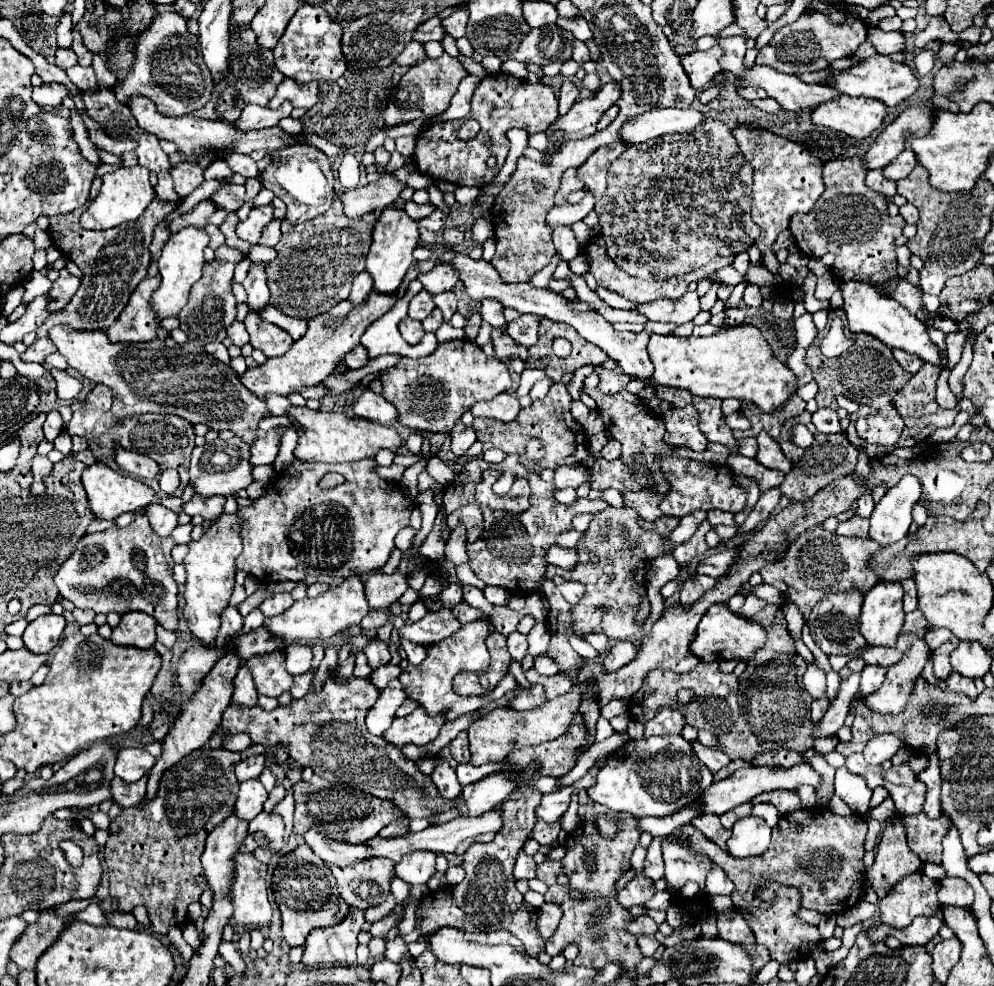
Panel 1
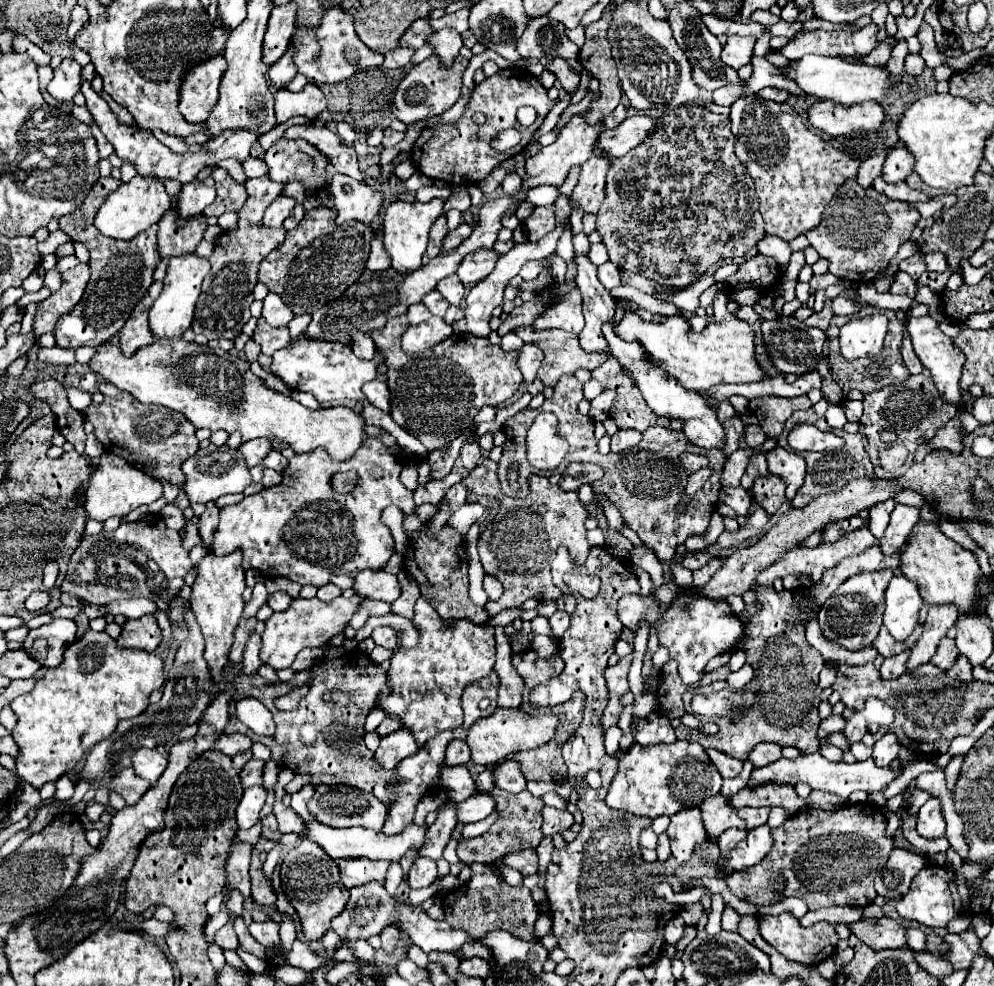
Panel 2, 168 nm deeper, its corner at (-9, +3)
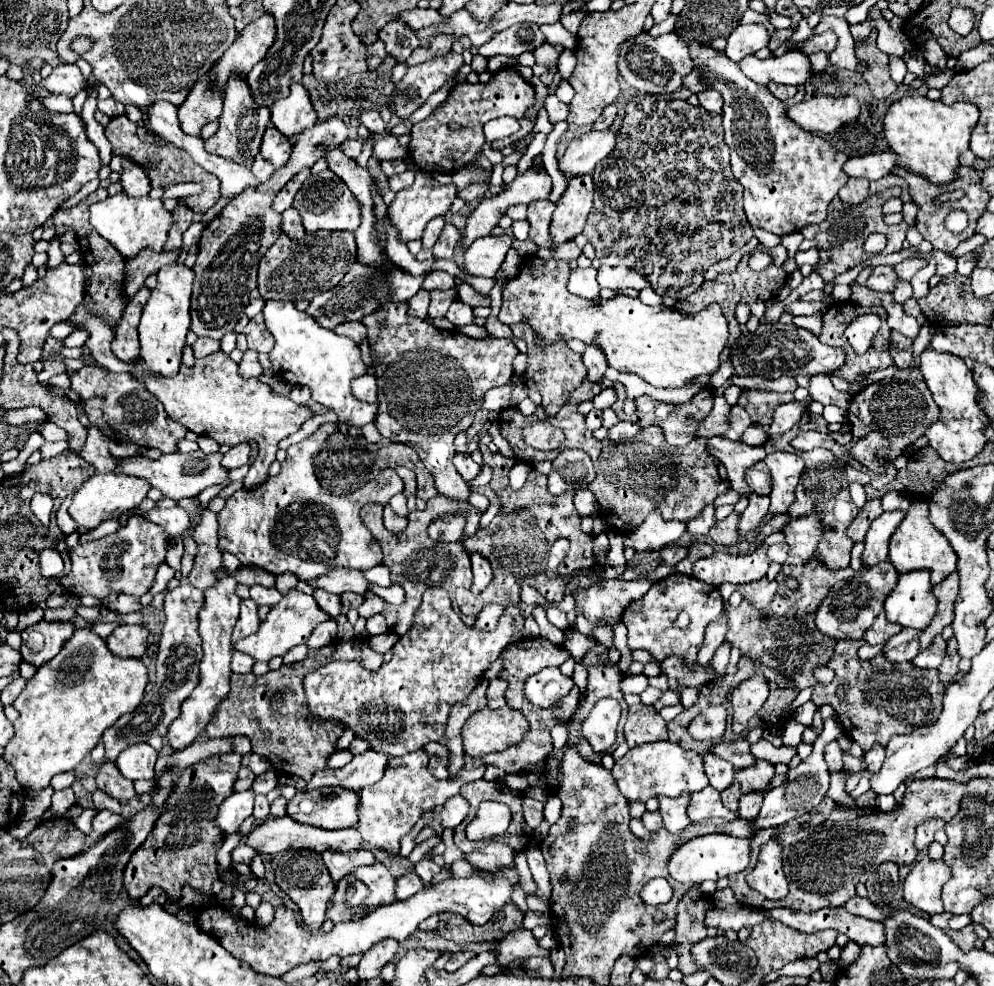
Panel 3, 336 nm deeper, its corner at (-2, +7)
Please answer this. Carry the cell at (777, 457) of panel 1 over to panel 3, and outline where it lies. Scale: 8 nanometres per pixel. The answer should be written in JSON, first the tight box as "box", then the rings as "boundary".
{"box":[765,452,803,514],"boundary":[[[771,452],[765,458],[771,472],[771,508],[769,514],[785,514],[795,496],[795,486],[803,472],[803,458],[789,452]]]}

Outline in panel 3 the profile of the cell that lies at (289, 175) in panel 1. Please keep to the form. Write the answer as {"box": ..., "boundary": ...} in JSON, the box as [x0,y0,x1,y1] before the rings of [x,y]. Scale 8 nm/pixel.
{"box":[261,124,293,168],"boundary":[[[269,124],[263,136],[263,142],[261,142],[261,156],[267,162],[271,162],[275,168],[281,168],[289,160],[291,150],[293,150],[291,140],[285,134],[277,132],[273,124]]]}

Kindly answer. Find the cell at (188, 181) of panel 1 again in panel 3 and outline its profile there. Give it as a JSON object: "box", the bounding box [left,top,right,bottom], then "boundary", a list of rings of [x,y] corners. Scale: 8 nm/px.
{"box":[163,202,193,250],"boundary":[[[179,202],[177,208],[173,210],[173,226],[169,230],[169,240],[163,246],[165,250],[181,250],[181,236],[191,226],[191,218],[193,210],[189,210],[189,206]]]}

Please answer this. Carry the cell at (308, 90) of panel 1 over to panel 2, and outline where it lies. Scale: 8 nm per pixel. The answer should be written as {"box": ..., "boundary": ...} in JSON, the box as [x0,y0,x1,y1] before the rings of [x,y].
{"box":[274,84,326,124],"boundary":[[[306,84],[302,92],[280,90],[274,96],[274,100],[276,100],[276,120],[278,120],[278,124],[284,124],[288,118],[294,118],[294,116],[304,116],[312,122],[326,108],[324,94],[314,84]]]}

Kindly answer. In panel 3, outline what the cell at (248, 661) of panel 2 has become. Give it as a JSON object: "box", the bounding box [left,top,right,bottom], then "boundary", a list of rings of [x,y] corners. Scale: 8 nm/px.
{"box":[233,598,259,644],"boundary":[[[249,598],[249,600],[243,600],[241,604],[241,616],[233,628],[233,644],[239,642],[241,638],[247,638],[249,634],[255,634],[257,628],[259,628],[259,616],[257,616],[257,604]]]}

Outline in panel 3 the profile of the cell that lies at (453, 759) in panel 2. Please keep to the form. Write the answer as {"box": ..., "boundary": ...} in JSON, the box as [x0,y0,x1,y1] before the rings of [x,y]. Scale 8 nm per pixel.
{"box":[425,742,449,778],"boundary":[[[433,742],[425,746],[425,752],[429,754],[429,770],[437,778],[447,778],[449,772],[449,748],[441,742]]]}

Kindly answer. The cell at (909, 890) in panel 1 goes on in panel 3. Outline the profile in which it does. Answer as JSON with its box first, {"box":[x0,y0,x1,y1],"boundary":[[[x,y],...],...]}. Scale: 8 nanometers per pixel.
{"box":[903,856,951,916],"boundary":[[[923,856],[911,866],[911,872],[903,882],[903,900],[929,916],[943,912],[941,888],[949,876],[951,872],[943,860]]]}

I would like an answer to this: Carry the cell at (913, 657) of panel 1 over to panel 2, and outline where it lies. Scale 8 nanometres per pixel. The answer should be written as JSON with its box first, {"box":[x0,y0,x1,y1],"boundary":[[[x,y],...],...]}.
{"box":[908,604,958,670],"boundary":[[[956,604],[928,606],[928,618],[926,618],[926,624],[924,624],[924,632],[922,632],[920,640],[916,642],[916,646],[912,648],[908,670],[914,670],[920,664],[930,662],[932,654],[938,648],[940,638],[944,638],[946,632],[948,632],[948,628],[954,626],[956,618],[958,618]]]}

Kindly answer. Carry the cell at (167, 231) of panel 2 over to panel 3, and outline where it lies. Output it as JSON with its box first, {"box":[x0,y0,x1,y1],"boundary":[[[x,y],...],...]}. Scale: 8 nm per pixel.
{"box":[125,248,179,298],"boundary":[[[143,248],[133,260],[125,266],[125,294],[131,298],[145,282],[149,274],[155,274],[161,266],[171,264],[179,258],[179,252],[155,252],[151,248]]]}

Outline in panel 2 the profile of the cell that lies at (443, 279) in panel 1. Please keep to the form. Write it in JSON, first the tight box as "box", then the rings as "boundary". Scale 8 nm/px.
{"box":[456,248,500,284],"boundary":[[[480,248],[476,252],[470,252],[462,260],[456,274],[462,280],[462,284],[476,284],[492,272],[498,258],[500,258],[500,254],[494,248]]]}

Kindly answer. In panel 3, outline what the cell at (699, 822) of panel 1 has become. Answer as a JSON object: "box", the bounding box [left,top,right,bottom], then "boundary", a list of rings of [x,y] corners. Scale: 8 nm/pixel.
{"box":[689,786,735,822],"boundary":[[[707,786],[701,792],[693,792],[691,794],[689,818],[691,818],[691,822],[699,822],[699,820],[707,820],[707,818],[733,820],[735,814],[721,804],[719,792],[713,786]]]}

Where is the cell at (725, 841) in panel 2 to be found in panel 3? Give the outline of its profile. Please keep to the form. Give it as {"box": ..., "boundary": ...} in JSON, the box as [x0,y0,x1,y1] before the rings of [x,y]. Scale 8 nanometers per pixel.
{"box":[751,716,841,832],"boundary":[[[829,716],[825,718],[825,728],[821,732],[821,736],[815,740],[813,744],[813,754],[809,758],[805,758],[797,768],[789,770],[787,776],[789,780],[779,786],[779,788],[771,788],[769,792],[765,792],[765,800],[761,806],[759,816],[751,822],[753,832],[761,830],[761,828],[769,828],[769,826],[781,826],[793,818],[801,818],[803,814],[809,814],[811,810],[815,810],[819,806],[819,802],[825,798],[825,792],[829,788],[829,774],[827,774],[827,764],[823,760],[823,748],[835,740],[841,734],[841,722],[837,716]]]}

